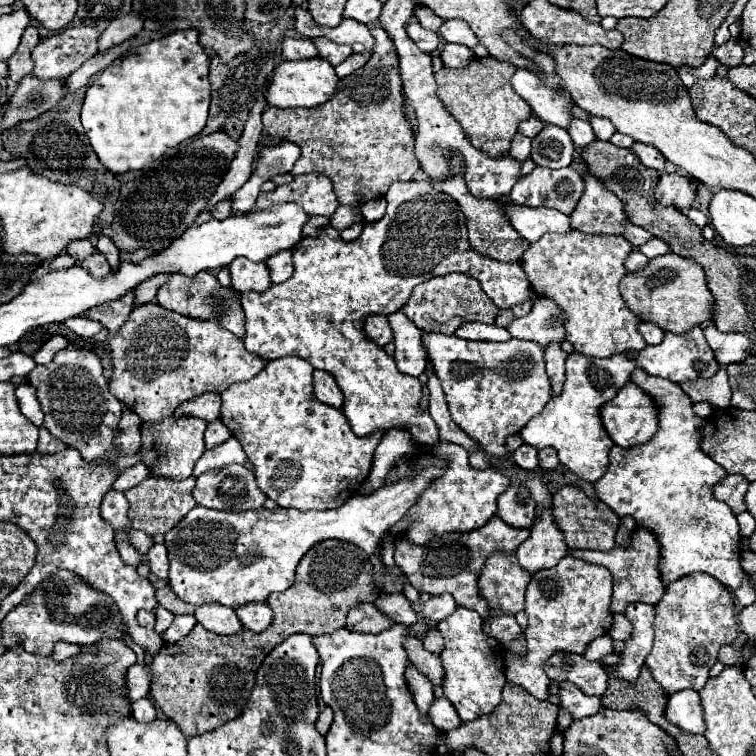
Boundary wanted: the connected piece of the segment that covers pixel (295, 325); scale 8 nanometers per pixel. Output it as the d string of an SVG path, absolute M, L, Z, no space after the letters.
M409 180L409 182L395 182L389 192L385 194L385 200L387 200L387 212L385 216L379 220L379 222L373 222L373 224L365 224L363 226L363 232L357 240L351 240L351 242L345 242L339 232L331 226L323 226L319 230L319 234L315 238L311 236L303 236L301 242L293 248L293 276L281 284L271 284L271 288L267 288L265 292L245 292L241 296L241 306L245 310L245 318L247 318L247 336L245 336L245 348L251 352L251 354L257 354L259 358L263 360L275 360L275 358L281 358L281 356L299 356L303 360L307 360L313 368L319 368L319 370L327 370L335 376L339 388L343 390L343 396L345 396L345 402L343 402L343 412L351 424L351 430L357 434L357 436L367 436L369 432L375 432L375 430L387 430L387 428L393 428L393 426L419 426L419 428L407 428L413 436L413 440L417 444L435 444L439 440L439 430L437 425L427 412L419 412L419 398L421 398L421 382L413 376L405 376L397 370L395 366L395 360L391 356L385 354L385 350L377 344L373 344L373 340L367 338L367 334L363 332L363 324L365 324L365 318L371 316L371 314L393 314L397 310L401 310L401 306L409 300L411 296L411 290L421 284L421 282L427 282L435 276L445 276L445 274L453 274L453 272L459 272L459 274L467 274L471 278L475 278L481 288L485 290L485 294L495 302L495 306L499 308L511 308L515 304L521 304L521 302L527 302L531 300L531 288L529 288L529 280L521 268L519 262L499 262L499 260L493 260L489 256L483 256L479 252L475 252L471 246L469 246L469 240L467 240L467 226L465 226L465 214L461 212L459 204L447 196L445 192L437 192L433 188L433 184L429 180Z

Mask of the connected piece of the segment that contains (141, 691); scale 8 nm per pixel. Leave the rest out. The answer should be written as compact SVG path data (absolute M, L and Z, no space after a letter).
M133 664L127 670L127 676L125 676L127 700L129 702L137 702L139 698L147 696L149 684L151 684L151 672L149 672L149 668L147 666L141 666L141 664Z

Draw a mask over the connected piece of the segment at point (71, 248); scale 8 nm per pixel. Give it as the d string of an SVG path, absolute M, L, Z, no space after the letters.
M73 240L67 246L67 254L73 256L77 262L83 262L87 256L93 256L97 250L91 244L91 240Z

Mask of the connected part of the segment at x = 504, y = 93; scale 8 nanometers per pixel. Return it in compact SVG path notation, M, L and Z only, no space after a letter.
M485 56L485 58L473 58L465 68L457 68L457 70L449 70L449 68L441 68L437 74L435 74L435 80L437 80L437 96L439 100L443 100L445 108L461 122L467 138L471 140L471 144L491 156L501 156L509 150L509 144L511 144L511 138L515 136L517 132L517 126L519 122L523 122L525 118L531 118L531 108L525 100L521 100L515 92L513 92L513 86L509 84L509 76L513 76L517 68L509 62L501 62L493 56Z

